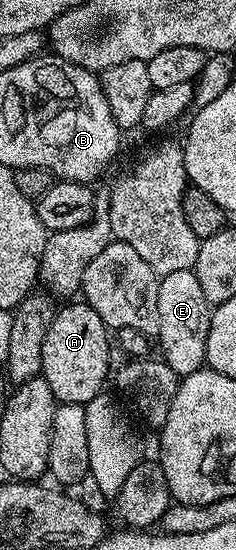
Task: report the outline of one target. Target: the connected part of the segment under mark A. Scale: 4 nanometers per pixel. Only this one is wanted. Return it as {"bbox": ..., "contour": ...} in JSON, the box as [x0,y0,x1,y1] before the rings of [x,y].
{"bbox":[42,300,110,404],"contour":[[[72,300],[61,305],[52,317],[42,344],[42,377],[50,384],[57,403],[74,402],[83,404],[94,400],[104,389],[104,381],[109,381],[108,348],[110,330],[105,326],[102,316],[83,300]]]}

